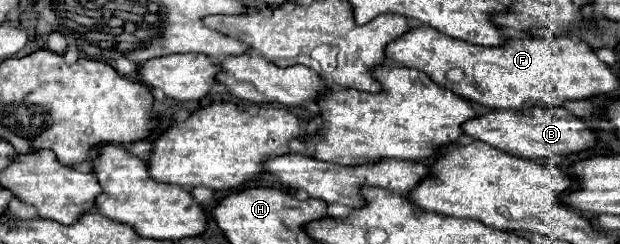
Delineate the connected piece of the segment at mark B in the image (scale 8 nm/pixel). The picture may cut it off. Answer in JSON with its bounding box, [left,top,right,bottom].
[463,107,597,159]

